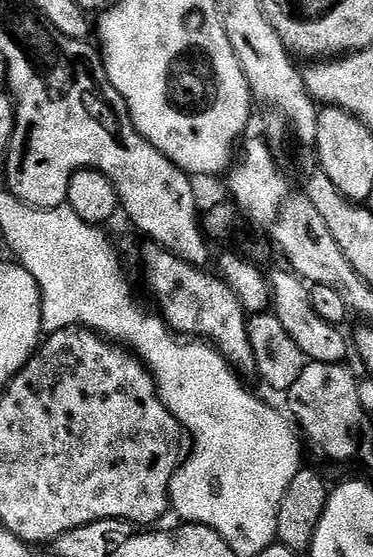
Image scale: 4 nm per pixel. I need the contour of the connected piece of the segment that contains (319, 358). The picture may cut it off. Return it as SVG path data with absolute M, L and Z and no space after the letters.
M282 269L276 270L274 274L271 272L268 277L272 290L274 316L280 319L280 323L284 323L284 331L288 331L288 335L295 341L296 347L300 347L307 362L343 364L347 360L345 357L352 353L352 345L347 334L345 337L339 326L320 319L320 315L316 315L316 307L312 307L310 302L311 286L303 281L297 273Z

